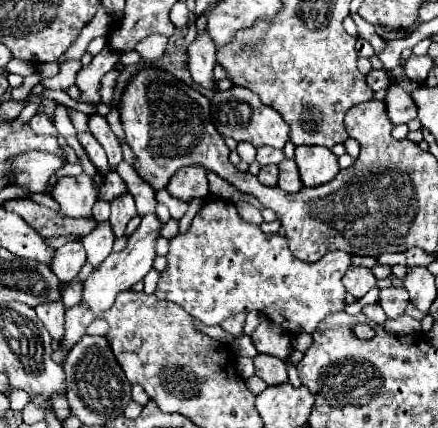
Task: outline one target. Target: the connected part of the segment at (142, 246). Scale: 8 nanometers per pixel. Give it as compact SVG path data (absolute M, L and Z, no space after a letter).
M148 213L146 217L142 217L142 223L132 233L132 237L128 237L128 247L120 253L112 253L104 263L94 267L94 271L88 275L82 287L82 303L88 311L94 313L94 317L102 317L112 307L112 301L116 299L118 293L128 291L134 283L142 281L144 275L152 269L152 261L156 257L154 239L158 235L160 235L160 221L156 219L154 213Z

